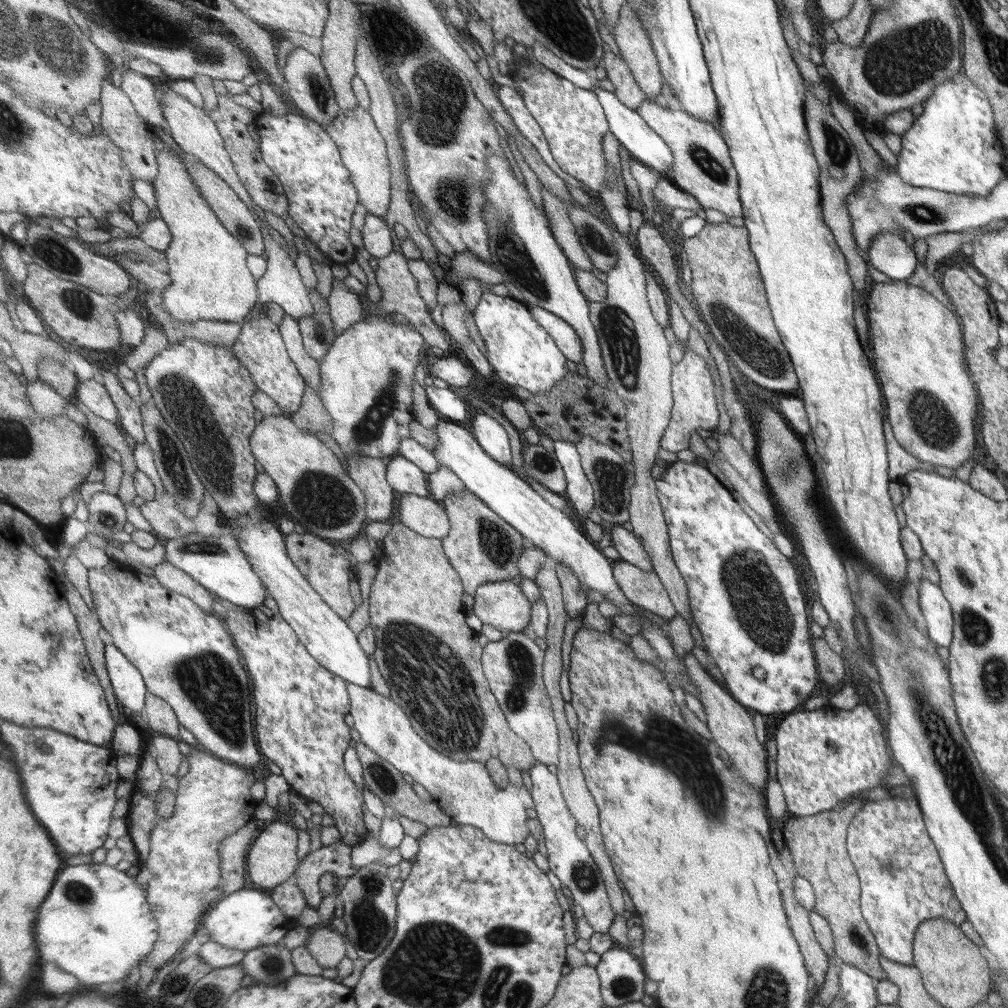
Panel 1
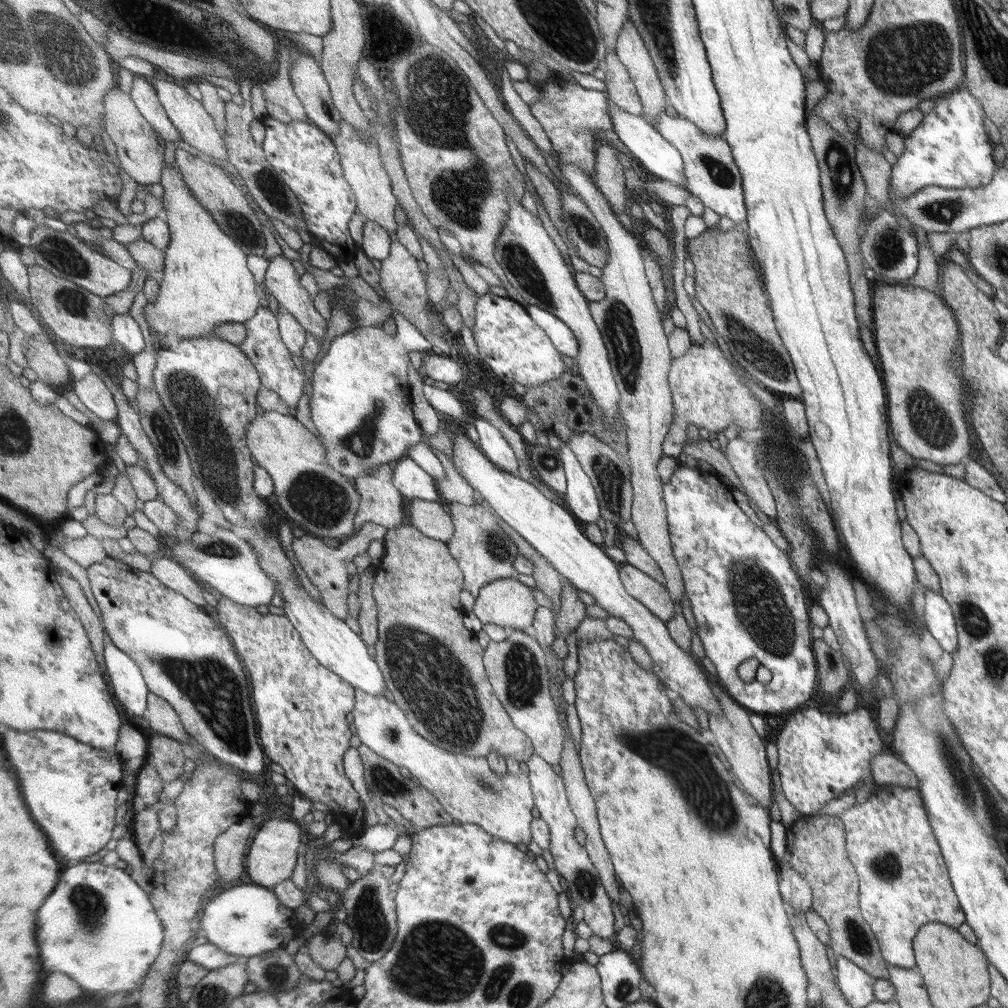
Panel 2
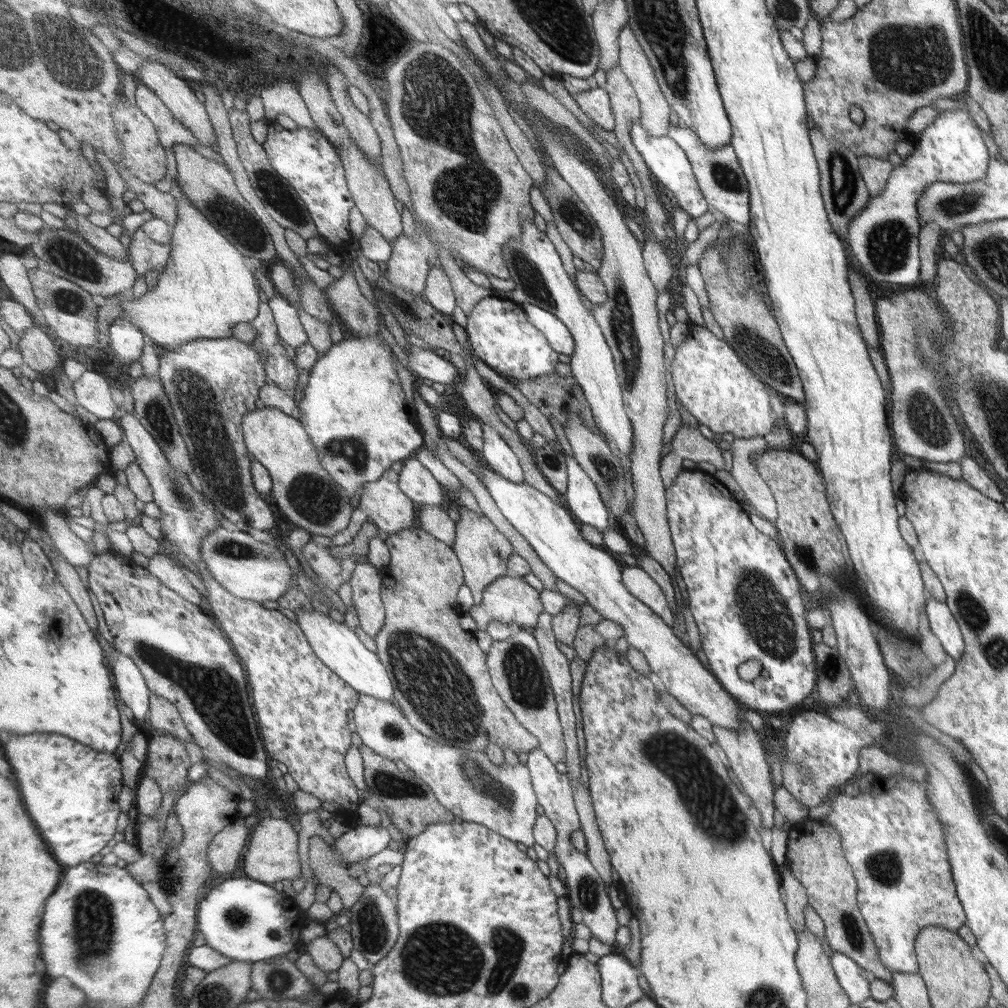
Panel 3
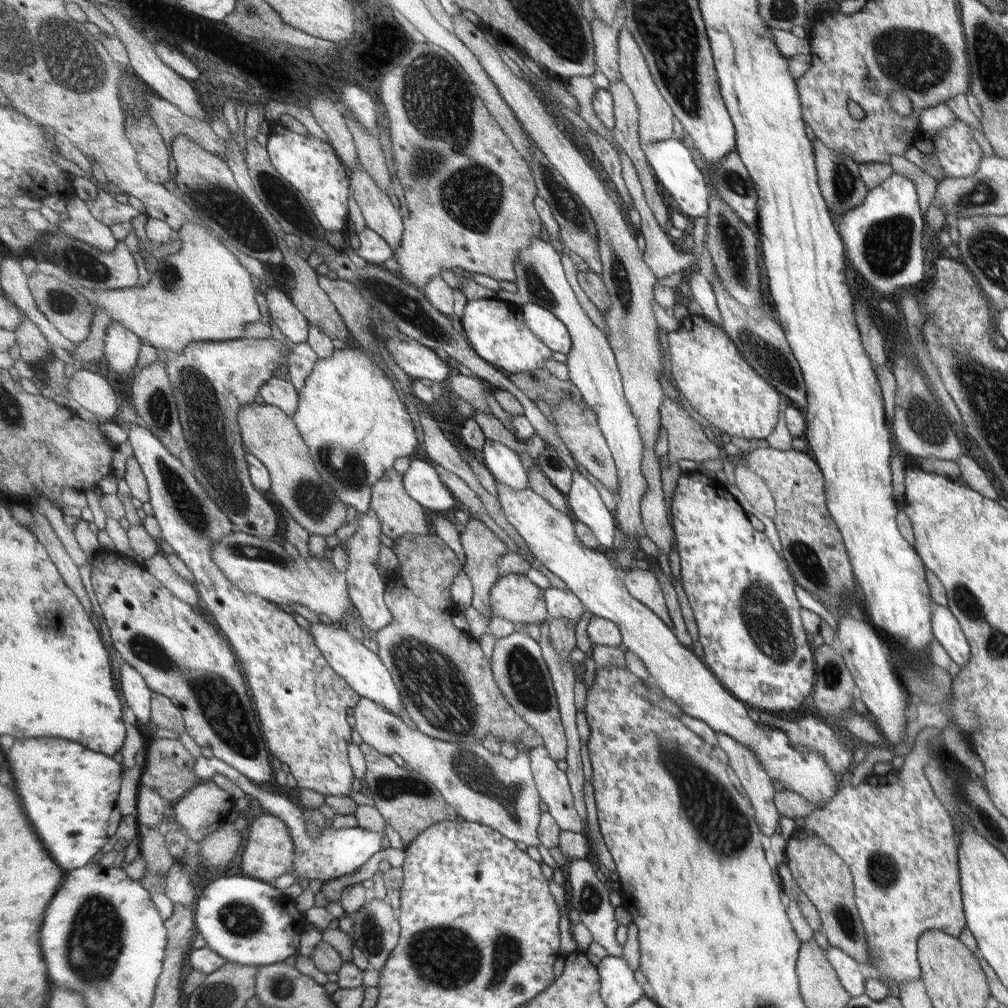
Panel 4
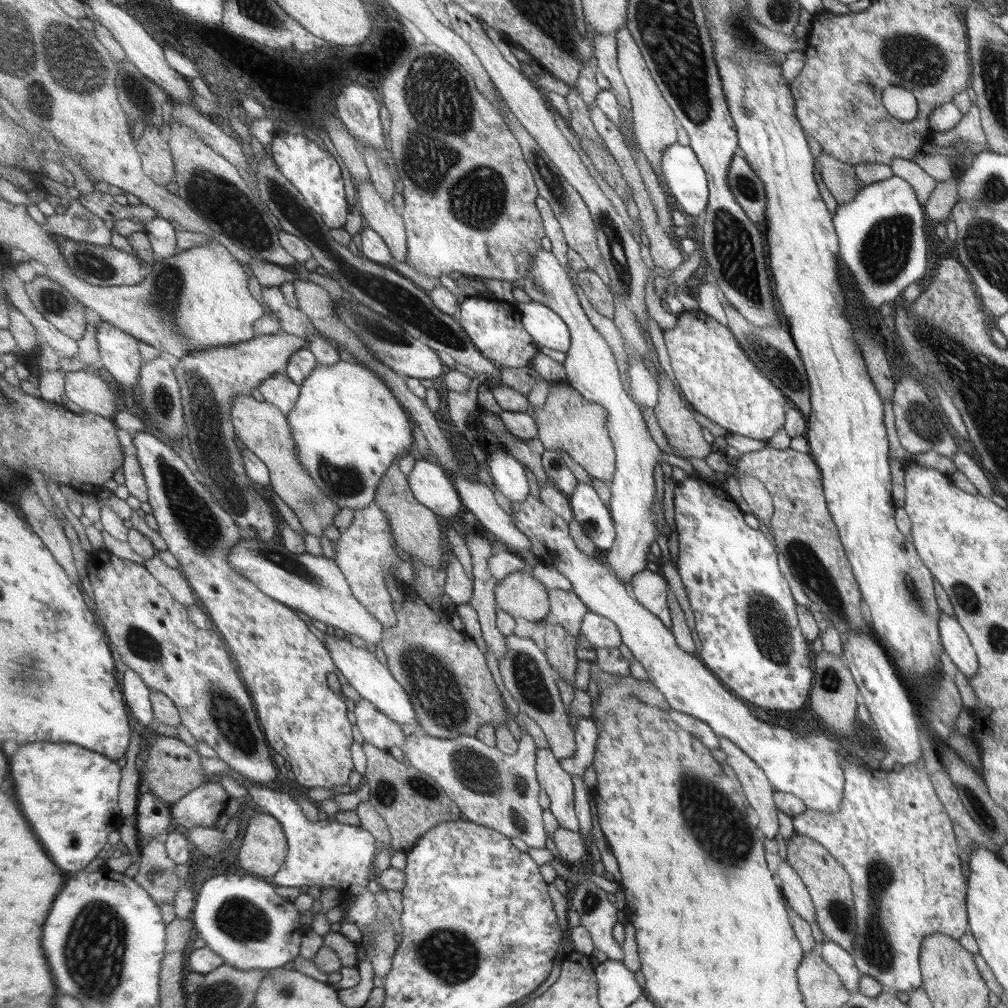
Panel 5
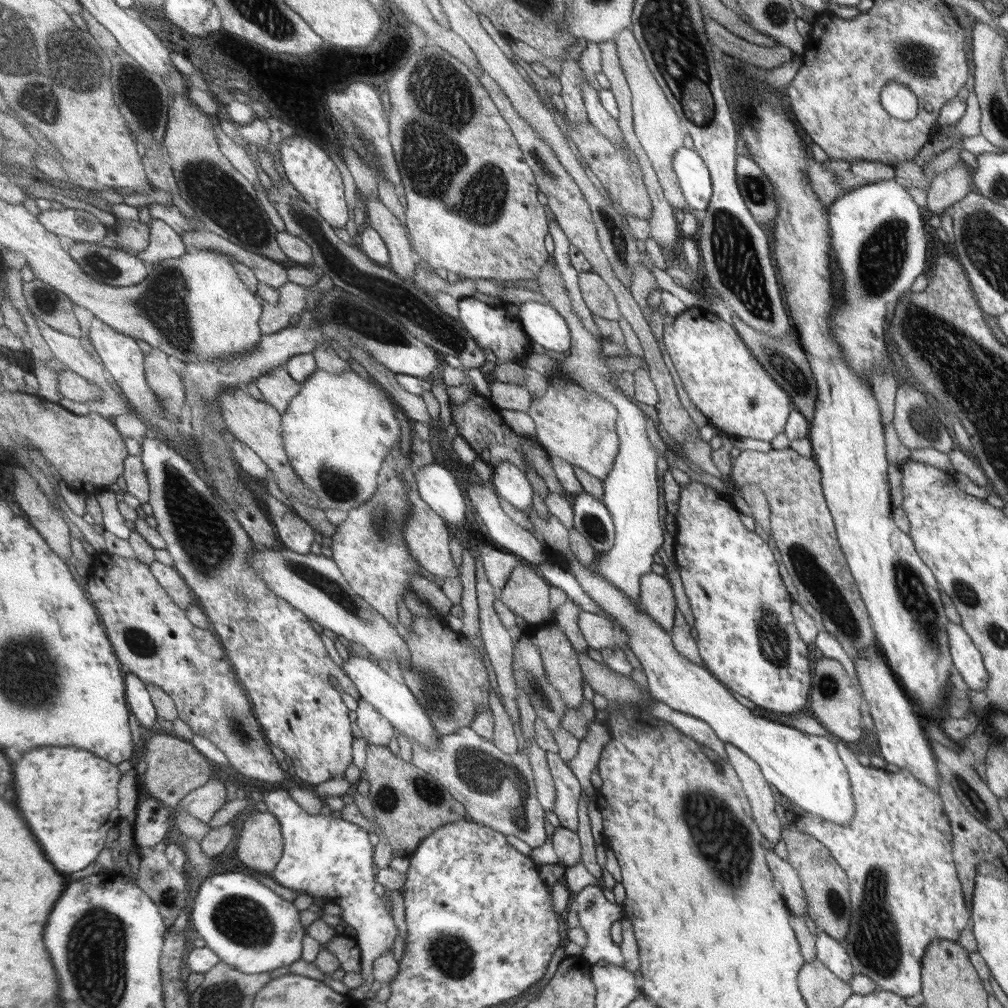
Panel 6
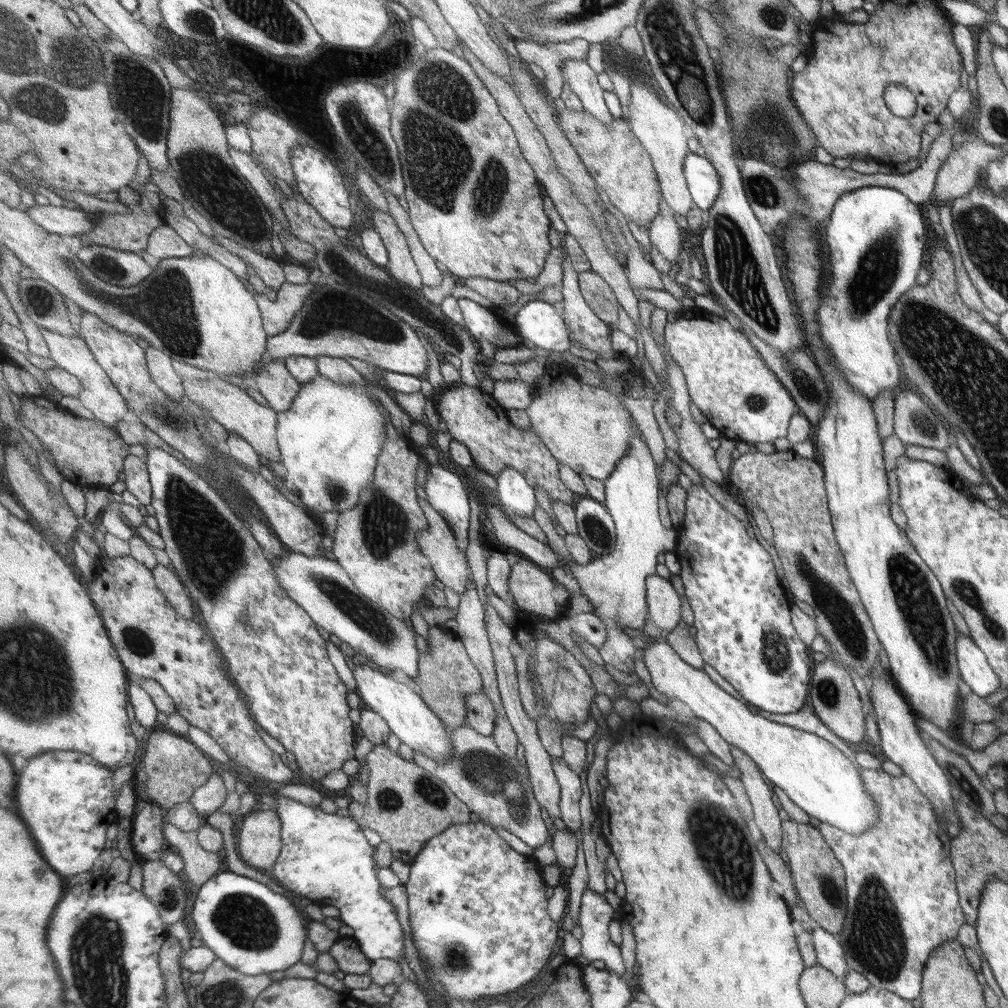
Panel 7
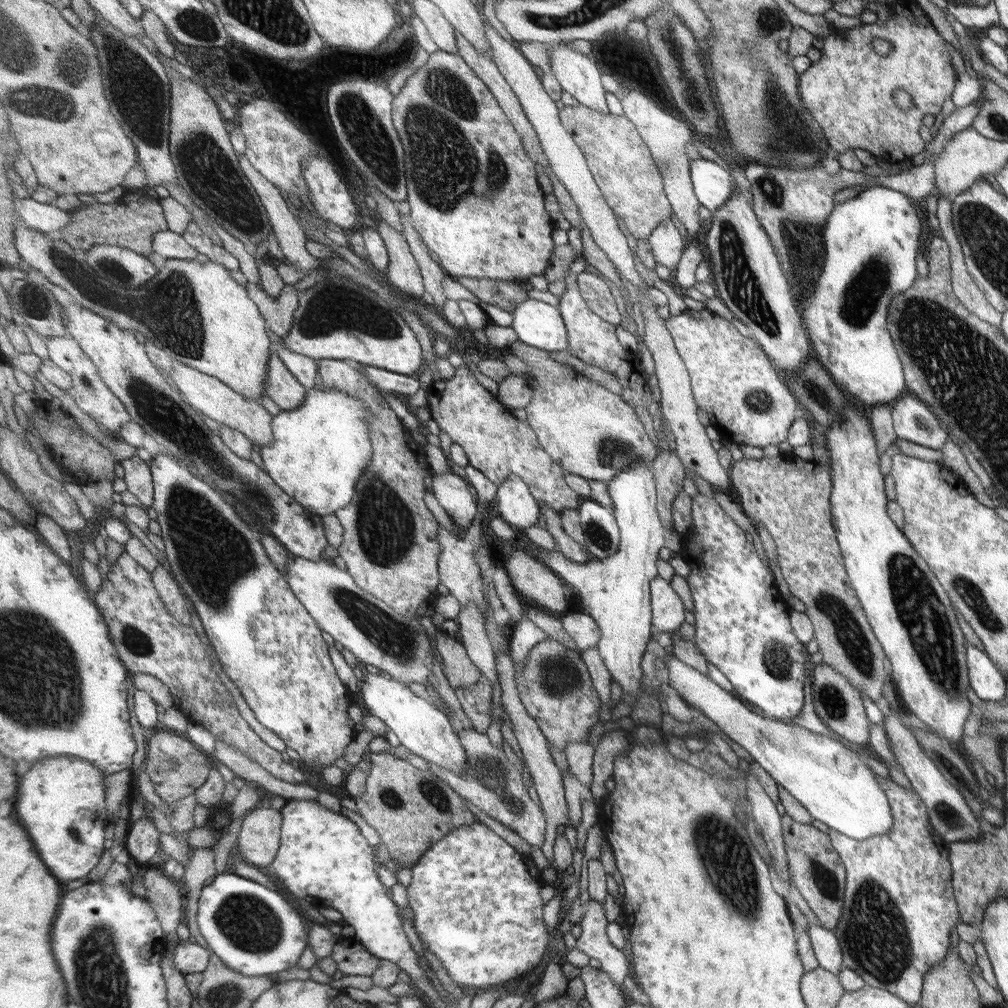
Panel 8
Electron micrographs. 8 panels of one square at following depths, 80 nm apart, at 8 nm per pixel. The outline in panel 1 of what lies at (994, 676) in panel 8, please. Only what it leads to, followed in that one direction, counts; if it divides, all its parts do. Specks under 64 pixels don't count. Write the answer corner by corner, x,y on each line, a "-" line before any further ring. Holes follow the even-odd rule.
920,580
919,607
928,638
935,646
948,648
953,639
952,613
938,586
927,580

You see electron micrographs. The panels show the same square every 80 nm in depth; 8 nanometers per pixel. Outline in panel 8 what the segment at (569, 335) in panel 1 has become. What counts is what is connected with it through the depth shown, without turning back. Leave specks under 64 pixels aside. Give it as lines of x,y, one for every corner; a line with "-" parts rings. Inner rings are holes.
527,298
515,308
511,328
521,337
521,341
535,348
548,352
571,350
568,328
557,306

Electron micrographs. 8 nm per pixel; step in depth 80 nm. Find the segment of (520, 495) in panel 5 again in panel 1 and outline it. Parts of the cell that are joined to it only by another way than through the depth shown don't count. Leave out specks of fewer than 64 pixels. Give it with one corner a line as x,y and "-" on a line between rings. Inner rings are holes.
475,411
474,415
472,426
475,438
482,444
489,456
511,467
511,462
513,462
511,442
509,442
509,434
503,428
503,424
497,418
480,411

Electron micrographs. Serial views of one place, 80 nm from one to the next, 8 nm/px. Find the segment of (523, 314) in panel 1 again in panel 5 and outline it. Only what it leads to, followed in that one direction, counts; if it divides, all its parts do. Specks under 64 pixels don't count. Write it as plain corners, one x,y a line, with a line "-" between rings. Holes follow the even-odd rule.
481,296
467,297
461,304
460,323
467,331
473,344
491,360
503,368
531,367
535,356
541,354
541,345
525,328
522,314
515,303
489,300

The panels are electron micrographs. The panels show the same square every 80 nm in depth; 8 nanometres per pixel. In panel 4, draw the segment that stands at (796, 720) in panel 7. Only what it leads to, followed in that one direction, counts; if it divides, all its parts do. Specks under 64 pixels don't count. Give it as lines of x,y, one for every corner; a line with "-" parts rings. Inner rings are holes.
922,727
916,734
912,749
905,755
905,761
901,770
897,772
889,772
885,775
871,774
867,776
863,781
858,783
855,787
840,787
835,791
835,794
826,802
819,810
810,812
803,818
794,819
795,828
805,829
807,832
815,833
827,846
843,860
843,862
849,867
851,876
853,876
853,884
855,886
855,904
859,904
859,916
866,932
866,940
868,944
868,964
875,968
878,972
878,978
881,982
885,983
885,977
892,978
897,984
901,984
903,981
912,981
913,979
921,976
921,968
918,965
917,957
917,940
925,931
928,930
940,930
951,936
958,937
962,928
965,927
965,917
962,909
962,900
959,890
959,877
957,876
957,845
955,837
955,827
952,824
951,816
945,809
933,791
933,787
923,776
922,768
929,760
929,754
927,751
927,739
935,736
935,730
931,727

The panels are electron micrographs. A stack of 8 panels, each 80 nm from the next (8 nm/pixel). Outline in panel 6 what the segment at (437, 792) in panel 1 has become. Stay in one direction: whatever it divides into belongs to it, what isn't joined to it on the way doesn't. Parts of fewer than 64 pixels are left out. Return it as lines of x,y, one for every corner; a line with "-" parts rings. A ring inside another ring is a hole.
518,694
515,700
519,708
518,727
524,739
521,753
507,754
494,741
479,736
472,728
462,728
455,734
439,735
434,749
412,740
411,762
444,784
465,806
469,820
494,828
505,836
512,834
535,849
544,846
549,838
545,830
547,810
538,797
538,782
530,755
537,715
526,694
-
362,698
358,701
356,710
357,722
363,736
369,745
387,747
391,744
393,736
398,734
398,730
392,722
389,722
383,714
377,712
375,706
366,702

